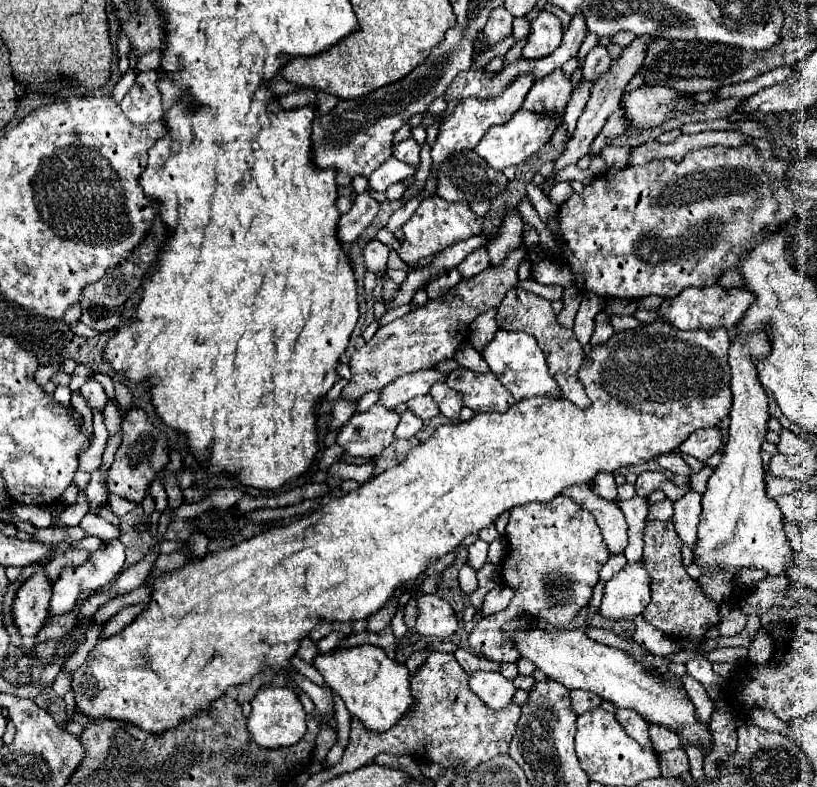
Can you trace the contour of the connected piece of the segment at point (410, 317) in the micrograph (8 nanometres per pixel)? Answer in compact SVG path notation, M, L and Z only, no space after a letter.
M520 244L520 248L510 252L510 256L506 256L500 266L490 266L484 272L462 280L448 294L430 300L426 306L416 308L406 316L378 328L374 338L352 354L352 380L344 388L344 398L358 400L370 390L382 390L398 376L412 374L422 368L434 368L436 364L454 358L456 348L466 342L468 326L476 320L476 316L490 308L498 308L506 292L518 284L516 270L526 256L526 246Z

